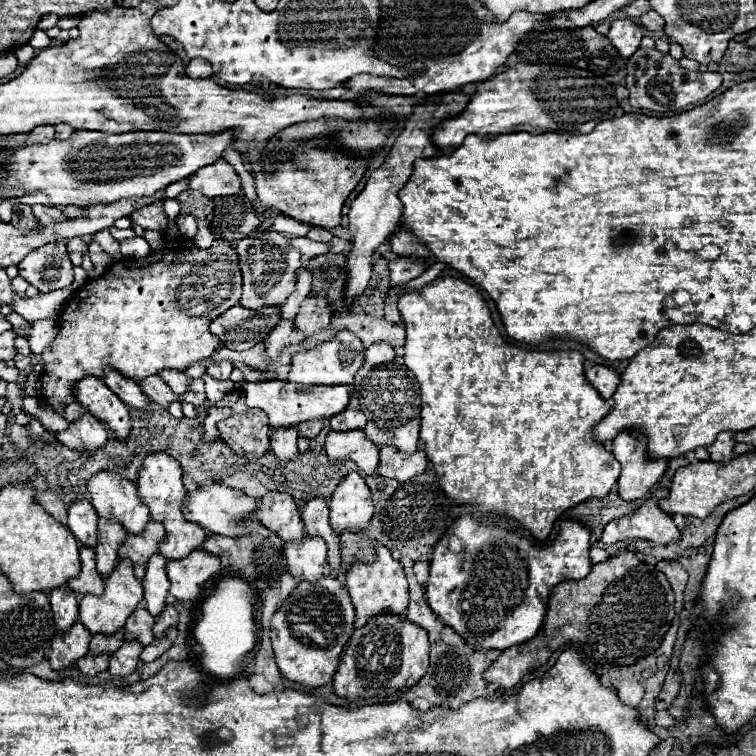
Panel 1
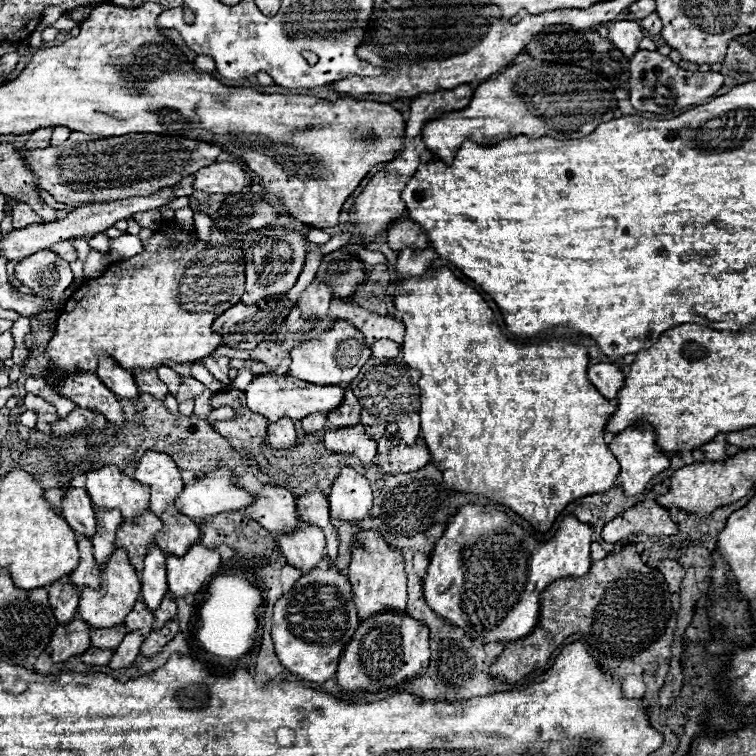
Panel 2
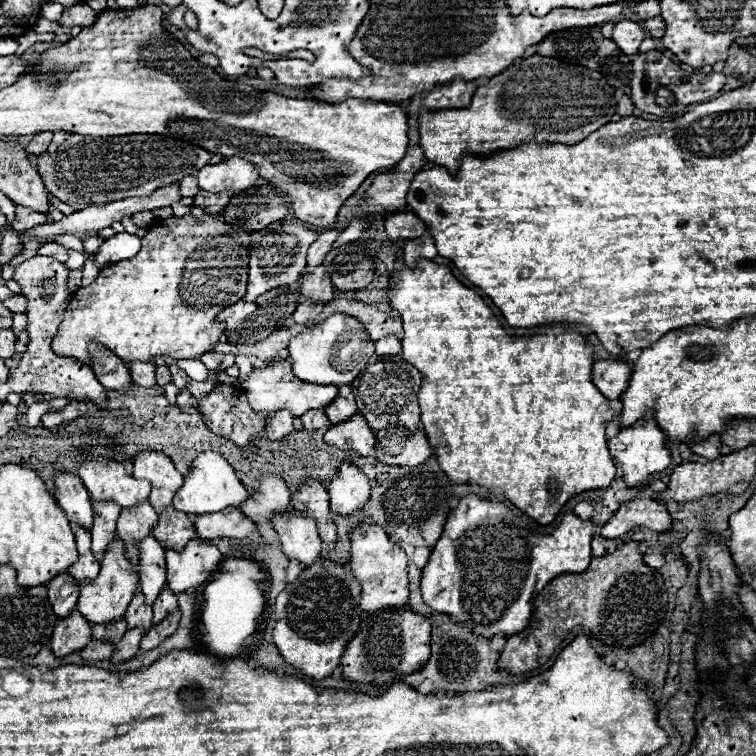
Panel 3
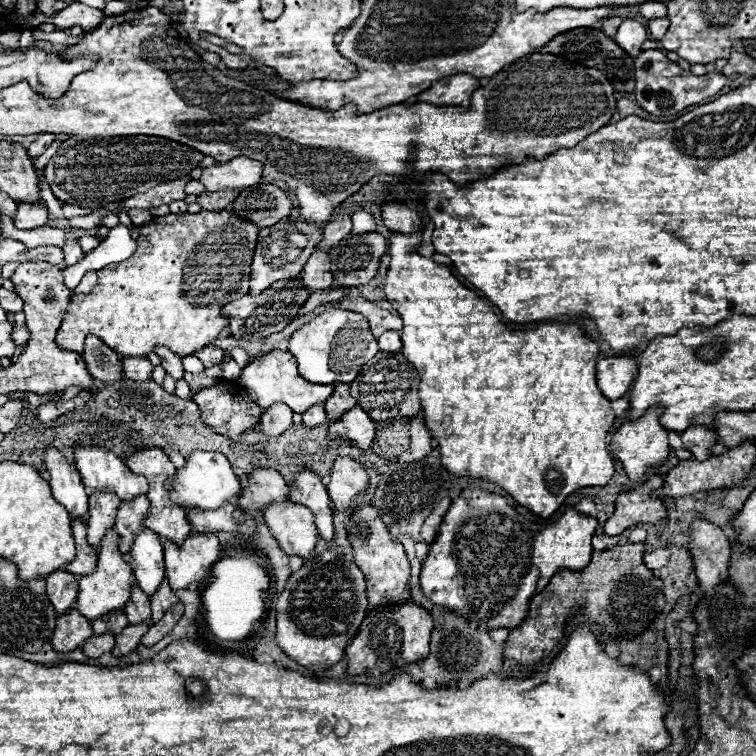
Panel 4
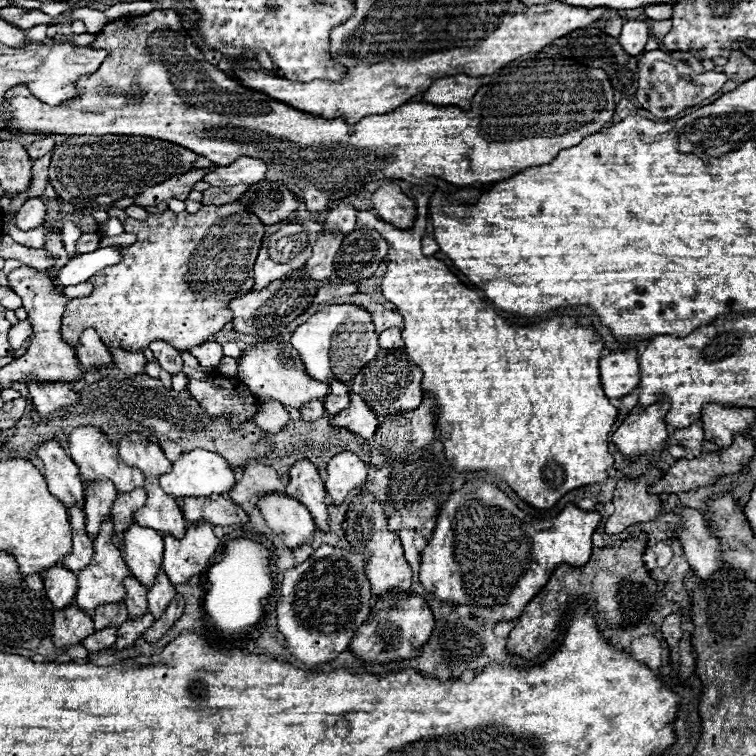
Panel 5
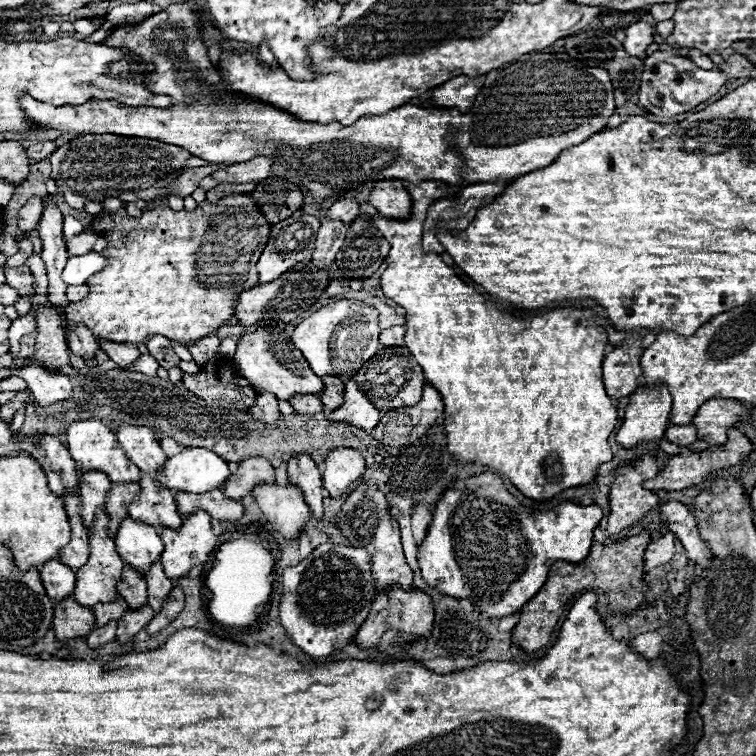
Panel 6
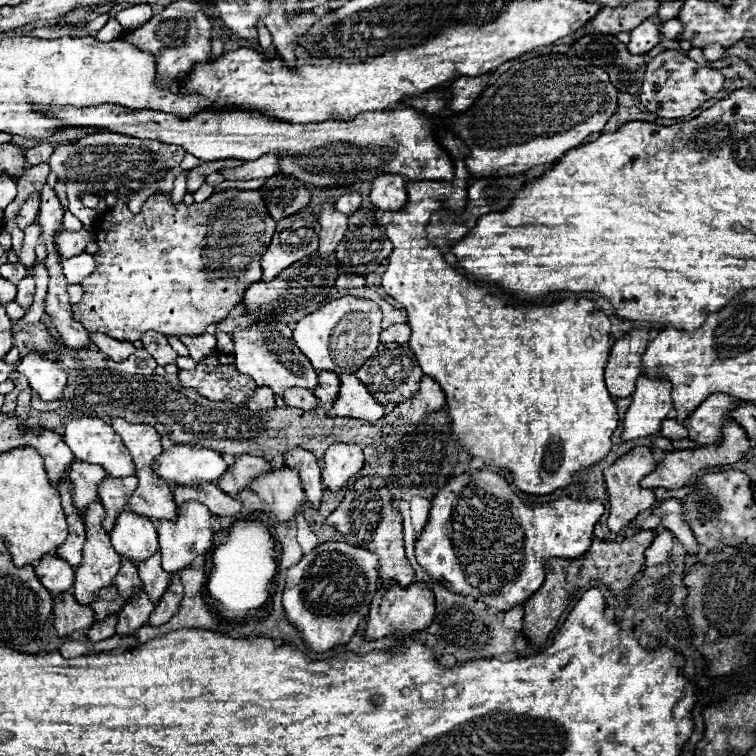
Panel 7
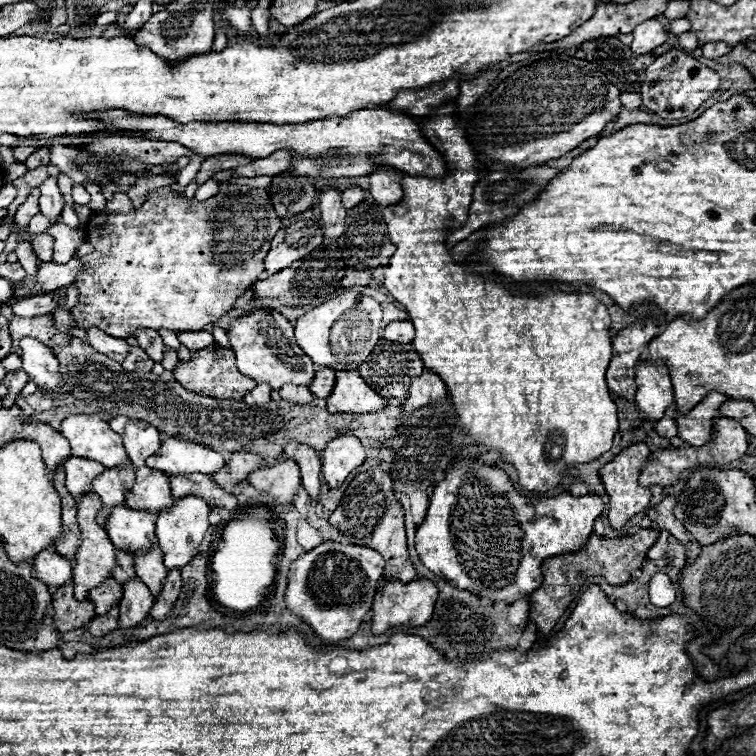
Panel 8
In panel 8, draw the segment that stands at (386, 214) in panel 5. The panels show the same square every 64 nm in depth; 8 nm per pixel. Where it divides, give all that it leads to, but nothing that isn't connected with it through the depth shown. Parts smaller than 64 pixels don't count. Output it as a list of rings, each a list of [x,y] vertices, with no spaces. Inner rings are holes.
[[[380,166],[374,168],[374,172],[370,174],[370,192],[374,196],[374,200],[382,206],[386,204],[396,204],[402,198],[402,172],[388,168],[388,166]]]

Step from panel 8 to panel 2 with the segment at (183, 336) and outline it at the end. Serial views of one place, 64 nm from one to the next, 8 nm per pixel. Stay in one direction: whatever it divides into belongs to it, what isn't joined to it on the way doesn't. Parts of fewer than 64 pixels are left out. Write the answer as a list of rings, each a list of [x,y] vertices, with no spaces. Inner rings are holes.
[[[206,356],[206,358],[202,358],[200,362],[210,370],[210,374],[212,374],[216,380],[220,380],[220,382],[226,384],[226,386],[230,386],[232,380],[228,378],[228,360],[230,360],[230,358],[226,358],[226,356],[220,356],[220,358]]]

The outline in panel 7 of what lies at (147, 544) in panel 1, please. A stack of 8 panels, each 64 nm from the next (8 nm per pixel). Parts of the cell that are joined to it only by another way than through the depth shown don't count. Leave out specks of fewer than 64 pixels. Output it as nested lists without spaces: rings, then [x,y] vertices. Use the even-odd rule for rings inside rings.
[[[106,476],[100,486],[98,486],[98,496],[100,502],[104,504],[104,520],[102,520],[102,528],[106,532],[112,530],[118,512],[122,512],[126,508],[128,498],[132,496],[136,488],[136,476],[126,476],[126,478],[114,478],[114,476]]]

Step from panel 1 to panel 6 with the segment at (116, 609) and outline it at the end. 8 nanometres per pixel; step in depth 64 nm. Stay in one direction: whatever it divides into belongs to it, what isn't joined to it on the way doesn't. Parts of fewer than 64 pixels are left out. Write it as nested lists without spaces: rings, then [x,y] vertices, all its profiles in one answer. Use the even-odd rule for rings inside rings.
[[[96,510],[94,514],[94,526],[90,528],[90,558],[88,562],[76,570],[76,588],[74,588],[74,600],[82,606],[92,608],[94,604],[102,600],[114,600],[118,596],[116,584],[120,580],[124,560],[118,556],[112,538],[106,534],[106,524],[108,524],[108,514],[104,510]]]

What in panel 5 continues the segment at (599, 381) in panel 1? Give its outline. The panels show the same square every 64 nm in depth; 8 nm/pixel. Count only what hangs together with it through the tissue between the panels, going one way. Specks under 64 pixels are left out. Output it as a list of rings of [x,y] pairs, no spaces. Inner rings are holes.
[[[630,342],[626,348],[614,350],[600,360],[600,380],[608,398],[624,398],[640,384],[638,346]]]

